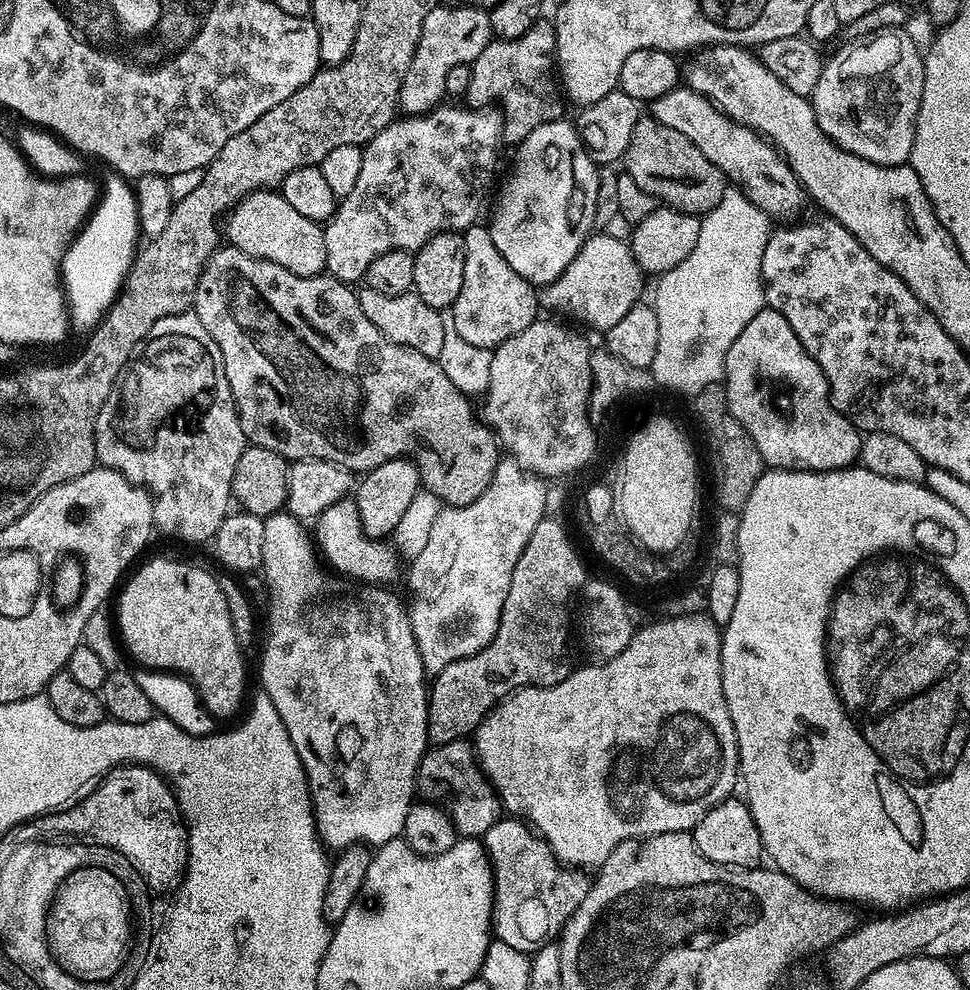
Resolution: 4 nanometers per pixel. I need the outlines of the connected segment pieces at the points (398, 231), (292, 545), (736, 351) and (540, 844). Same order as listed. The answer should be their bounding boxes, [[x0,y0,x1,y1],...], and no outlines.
[[323,102,504,285],[259,510,430,850],[724,307,861,474],[482,818,589,954]]

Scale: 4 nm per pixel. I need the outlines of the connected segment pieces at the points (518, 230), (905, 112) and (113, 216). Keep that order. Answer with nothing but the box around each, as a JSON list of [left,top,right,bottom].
[[490,118,600,286],[812,28,924,168],[62,174,141,334]]

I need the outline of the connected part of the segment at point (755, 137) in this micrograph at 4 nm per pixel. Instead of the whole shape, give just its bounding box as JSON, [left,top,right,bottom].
[650,86,806,222]

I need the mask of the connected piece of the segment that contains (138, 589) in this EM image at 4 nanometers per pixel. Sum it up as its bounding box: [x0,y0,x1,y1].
[114,560,245,718]

